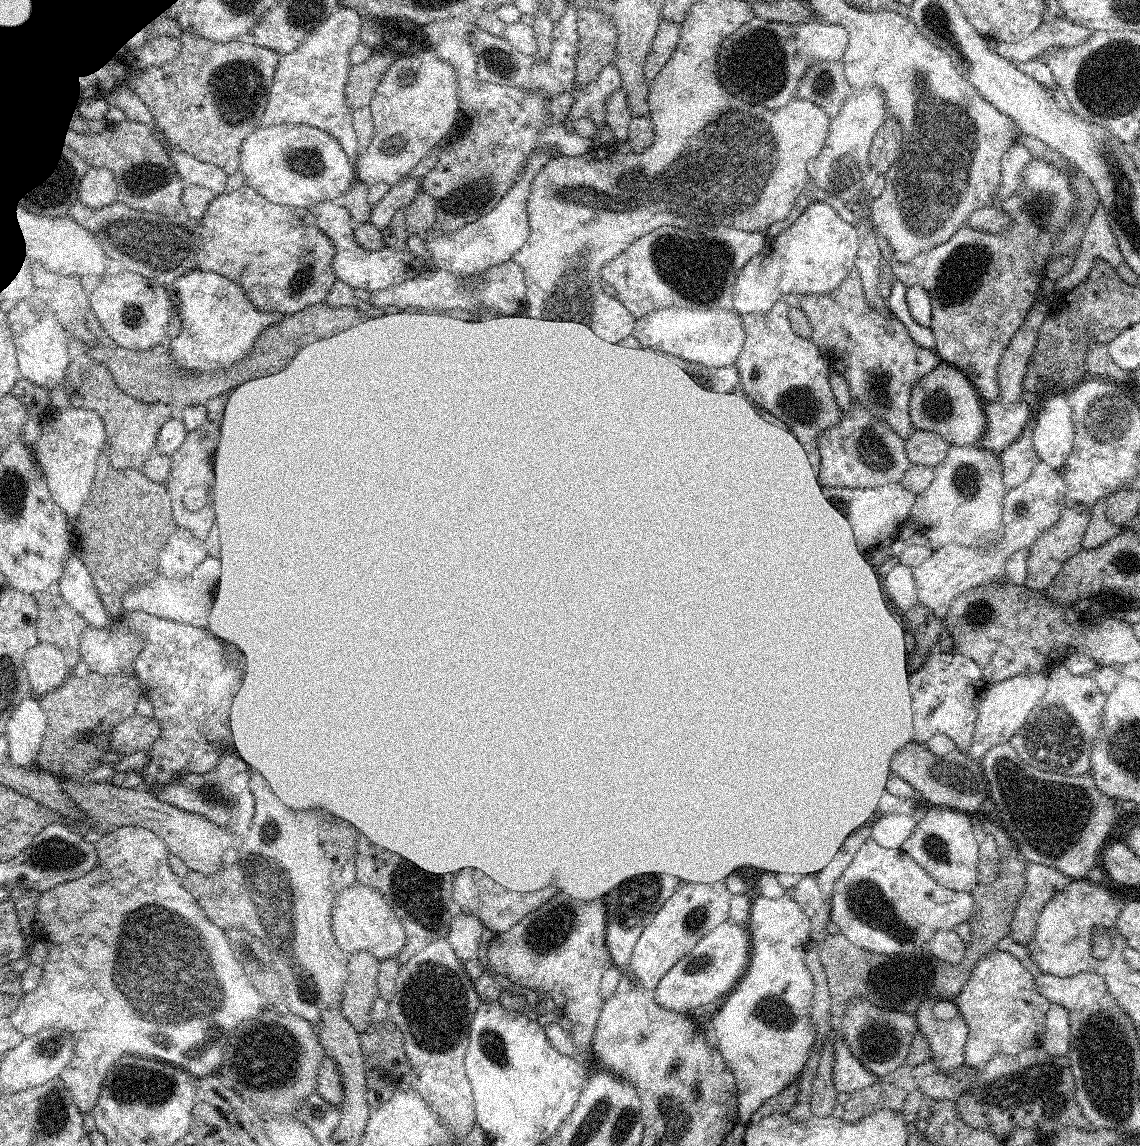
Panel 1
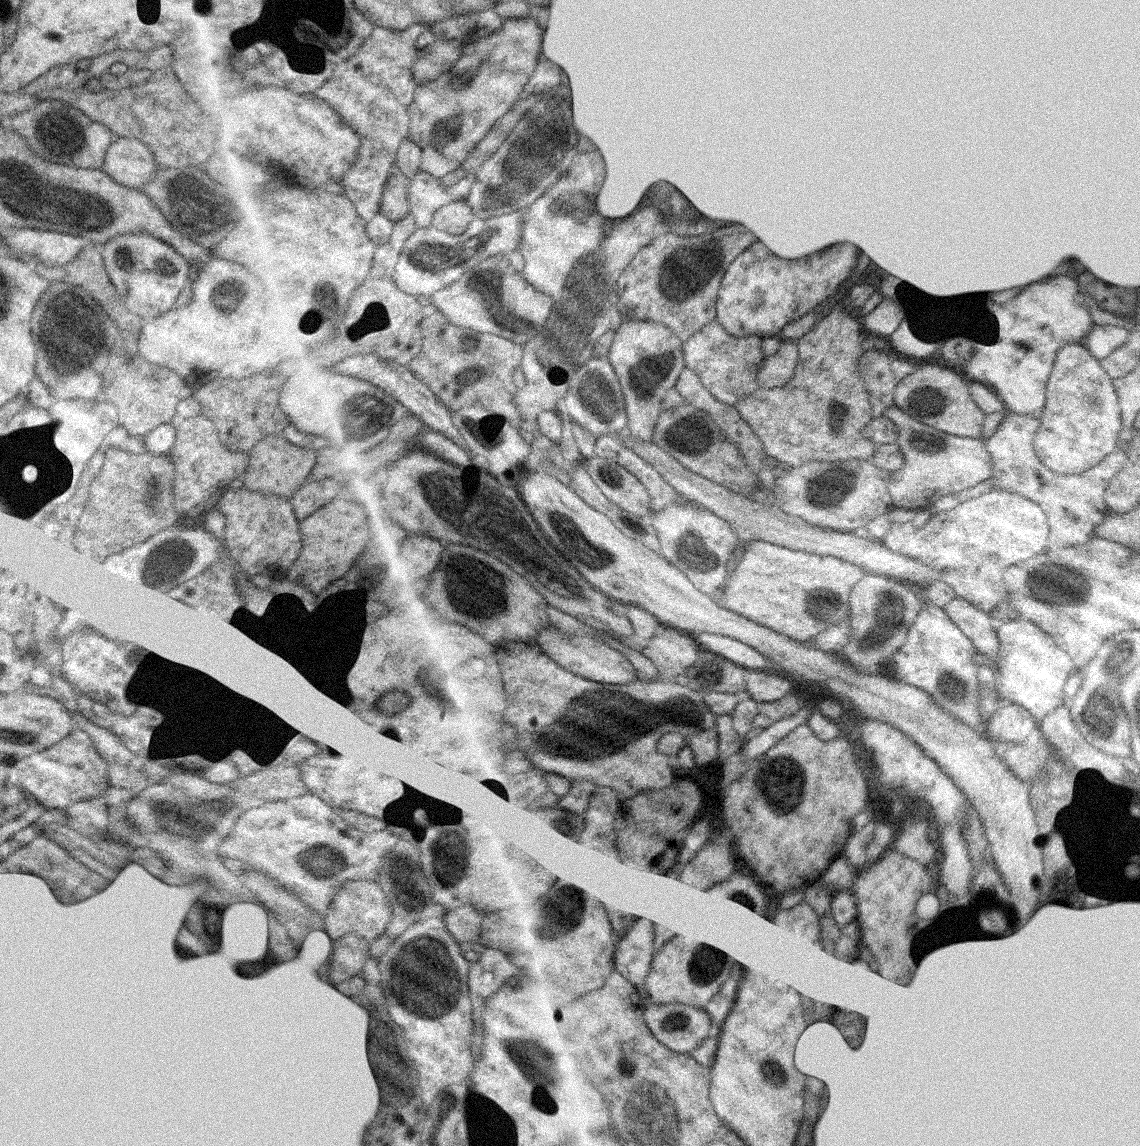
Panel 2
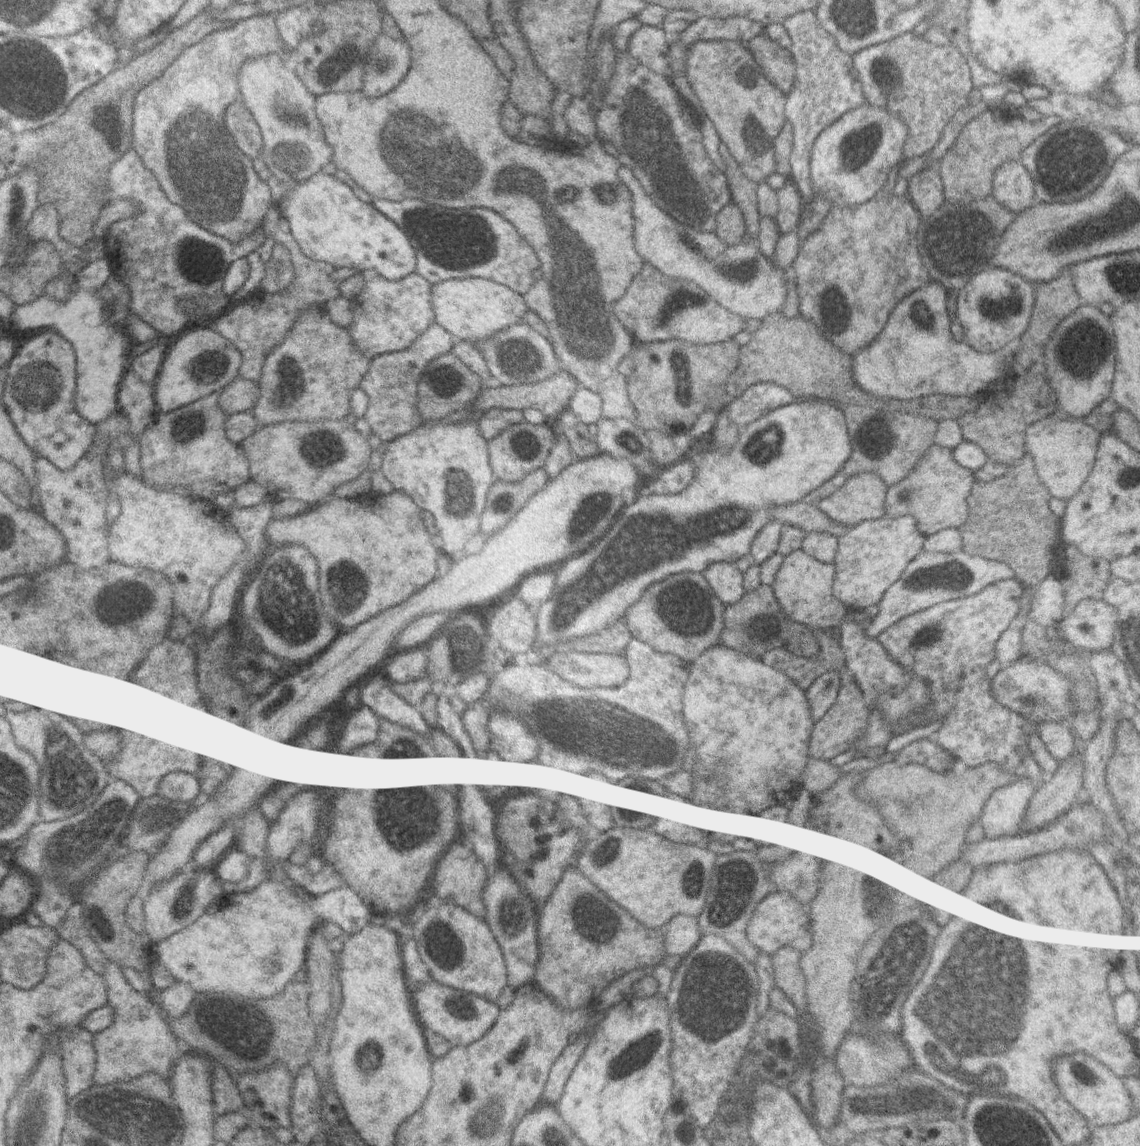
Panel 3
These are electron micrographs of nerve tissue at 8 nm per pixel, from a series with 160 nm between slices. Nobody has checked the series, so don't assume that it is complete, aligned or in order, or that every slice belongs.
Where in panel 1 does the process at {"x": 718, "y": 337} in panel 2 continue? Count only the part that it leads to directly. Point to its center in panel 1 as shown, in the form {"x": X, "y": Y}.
{"x": 787, "y": 378}

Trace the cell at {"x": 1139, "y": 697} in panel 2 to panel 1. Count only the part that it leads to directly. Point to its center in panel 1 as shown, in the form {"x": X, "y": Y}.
{"x": 1138, "y": 757}

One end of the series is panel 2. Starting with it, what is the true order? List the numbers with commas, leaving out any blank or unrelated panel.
2, 3, 1

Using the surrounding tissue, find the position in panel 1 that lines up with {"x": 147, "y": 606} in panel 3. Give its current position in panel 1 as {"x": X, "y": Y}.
{"x": 982, "y": 622}

